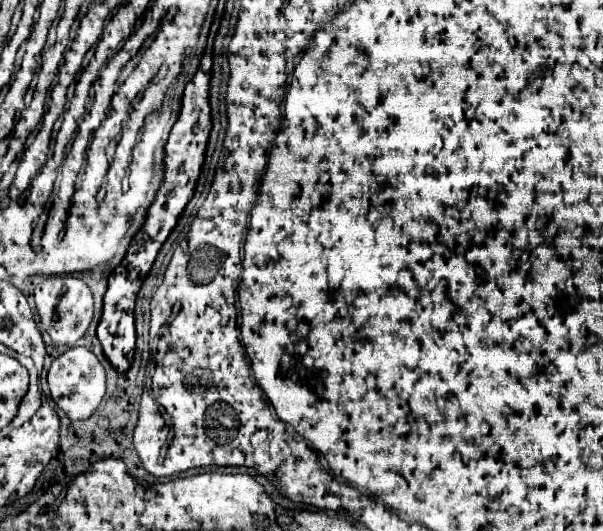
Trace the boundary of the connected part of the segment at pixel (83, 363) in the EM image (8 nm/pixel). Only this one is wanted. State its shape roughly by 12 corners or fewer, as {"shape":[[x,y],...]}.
{"shape":[[71,347],[47,381],[71,421],[87,419],[105,395],[95,353]]}

